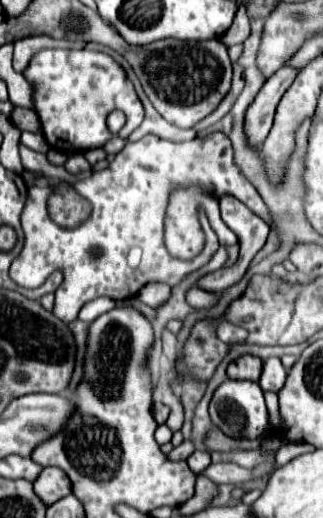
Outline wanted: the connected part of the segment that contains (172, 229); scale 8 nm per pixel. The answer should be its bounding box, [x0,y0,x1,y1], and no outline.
[165,186,237,260]

